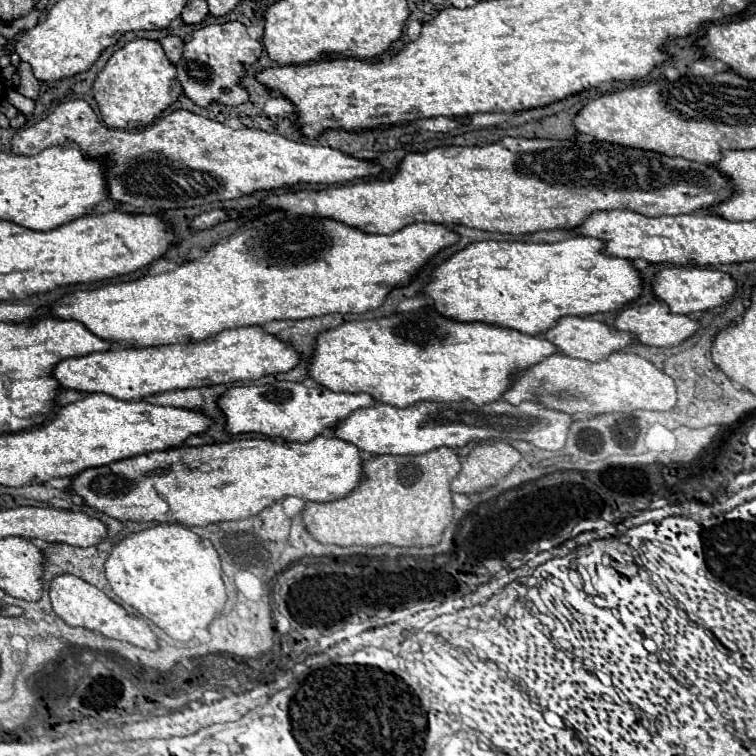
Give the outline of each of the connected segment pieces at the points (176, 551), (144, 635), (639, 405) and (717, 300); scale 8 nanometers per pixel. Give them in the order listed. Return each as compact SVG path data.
M159 524L123 538L111 550L105 562L105 574L113 592L125 604L139 610L147 620L157 624L167 636L179 642L187 642L195 636L199 628L207 628L211 620L223 610L227 600L227 592L221 580L223 570L221 570L217 550L207 538L197 536L195 532L191 532L181 524Z
M71 574L55 576L49 586L49 598L51 598L55 614L59 618L63 618L69 626L81 626L81 628L99 632L107 638L123 640L123 642L129 642L129 644L145 648L145 650L159 648L157 636L153 634L153 630L147 626L147 622L141 616L129 614L123 606L119 606L117 602L107 598L99 588L95 588L93 584L89 584L77 576L71 576Z
M613 352L601 362L585 362L553 354L527 368L527 372L519 372L519 376L515 376L515 384L511 384L511 388L503 394L503 400L509 404L539 400L545 408L555 408L557 412L567 412L577 418L575 414L671 410L677 402L677 390L673 378L637 354Z
M675 266L675 268L663 268L661 272L657 272L651 288L653 288L653 294L661 302L665 302L671 312L693 314L693 312L703 312L725 304L735 292L735 282L731 280L729 274L719 270L697 268L697 266Z

